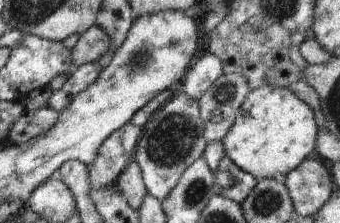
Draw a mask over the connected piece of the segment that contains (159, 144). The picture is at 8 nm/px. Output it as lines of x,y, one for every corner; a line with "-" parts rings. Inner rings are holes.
177,90
163,106
150,115
134,151
133,161
140,167
146,193
159,201
167,197
177,185
181,174
202,157
207,144
200,103

